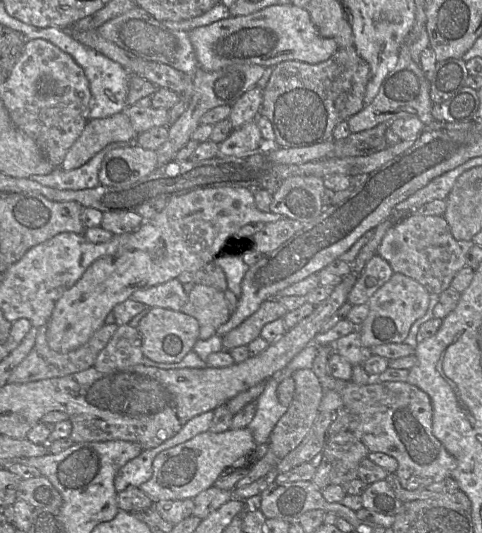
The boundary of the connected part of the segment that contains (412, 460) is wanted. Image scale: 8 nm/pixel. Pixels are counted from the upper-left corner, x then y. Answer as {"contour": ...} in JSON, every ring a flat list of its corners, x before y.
{"contour":[[332,377,325,379,325,389,336,391,342,398,343,407,351,416,350,431,367,447,369,452,384,453,398,462,395,474,407,490,427,487,451,477,455,458,448,452,433,432,433,406,427,393,408,382,380,382,358,385]]}

